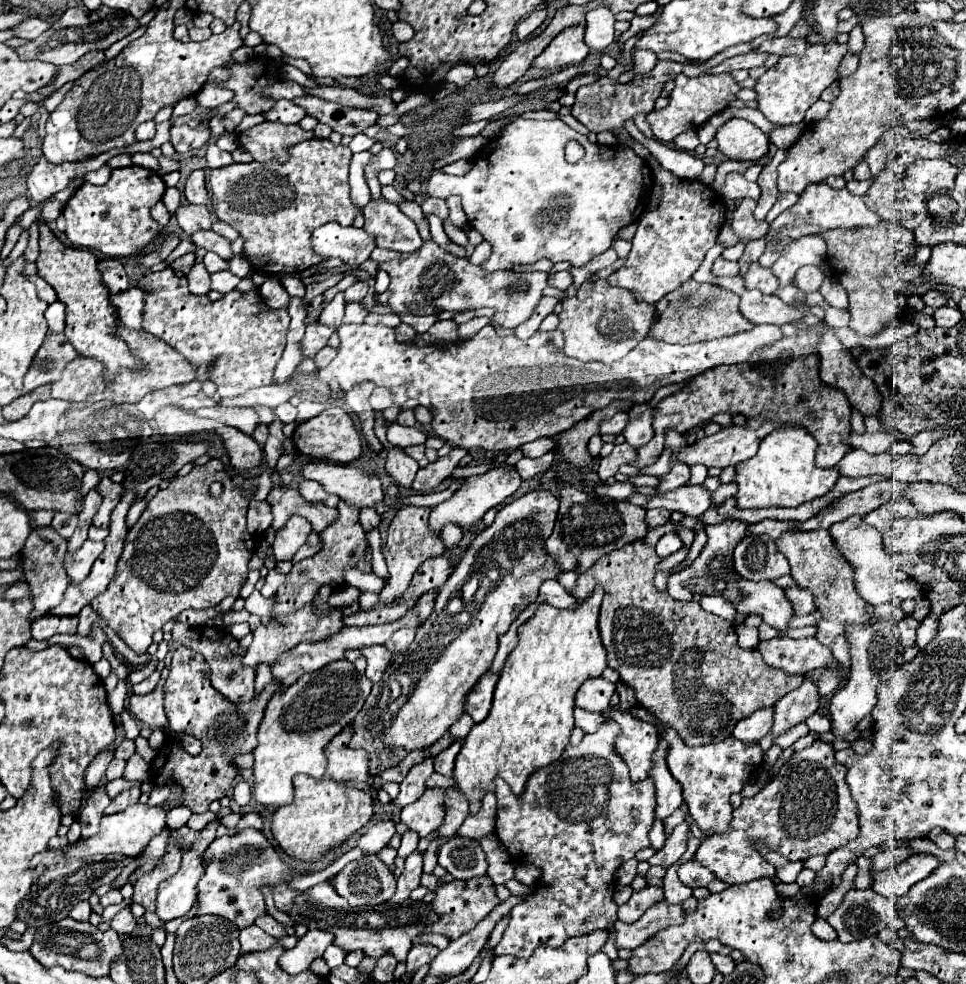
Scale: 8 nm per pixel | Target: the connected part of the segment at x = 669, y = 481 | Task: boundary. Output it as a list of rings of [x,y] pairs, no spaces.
[[[674,463],[674,467],[670,467],[668,475],[660,481],[658,485],[658,491],[672,491],[672,489],[678,489],[682,485],[688,483],[688,467],[684,463]]]

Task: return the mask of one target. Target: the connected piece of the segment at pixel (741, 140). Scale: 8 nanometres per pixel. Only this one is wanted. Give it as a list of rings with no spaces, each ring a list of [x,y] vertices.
[[[730,119],[718,133],[718,151],[728,159],[756,161],[768,153],[768,137],[750,121]]]

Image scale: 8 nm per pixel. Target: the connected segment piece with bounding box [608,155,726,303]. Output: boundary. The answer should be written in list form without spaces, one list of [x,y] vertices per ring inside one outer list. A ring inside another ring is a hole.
[[[652,155],[648,157],[648,165],[652,169],[654,183],[662,187],[660,207],[640,217],[628,261],[620,271],[608,277],[608,283],[632,289],[638,301],[658,303],[664,295],[686,283],[704,261],[706,251],[714,247],[726,221],[726,201],[702,181],[674,177],[670,171],[662,169]]]

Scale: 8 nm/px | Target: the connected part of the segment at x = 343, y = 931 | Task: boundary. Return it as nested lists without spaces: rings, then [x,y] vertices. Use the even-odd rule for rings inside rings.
[[[320,883],[306,893],[298,895],[294,899],[294,907],[288,911],[288,917],[294,921],[294,925],[306,925],[308,929],[322,929],[330,931],[334,935],[332,945],[338,945],[346,953],[360,949],[366,957],[382,957],[382,955],[394,955],[398,961],[406,961],[406,955],[412,947],[414,937],[418,937],[430,923],[434,923],[434,913],[430,911],[430,905],[424,901],[402,901],[398,905],[374,905],[374,907],[360,907],[354,909],[342,899],[330,883]]]

